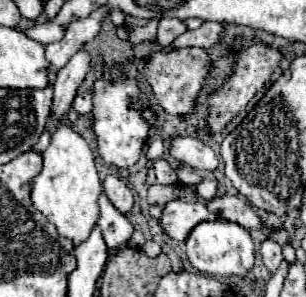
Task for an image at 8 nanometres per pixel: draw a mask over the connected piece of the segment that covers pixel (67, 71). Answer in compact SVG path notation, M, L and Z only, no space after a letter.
M80 50L76 52L70 62L58 70L58 78L54 84L54 98L52 98L52 110L50 116L56 120L64 120L68 116L68 110L72 106L72 100L76 96L76 88L84 82L84 76L90 70L90 56Z

